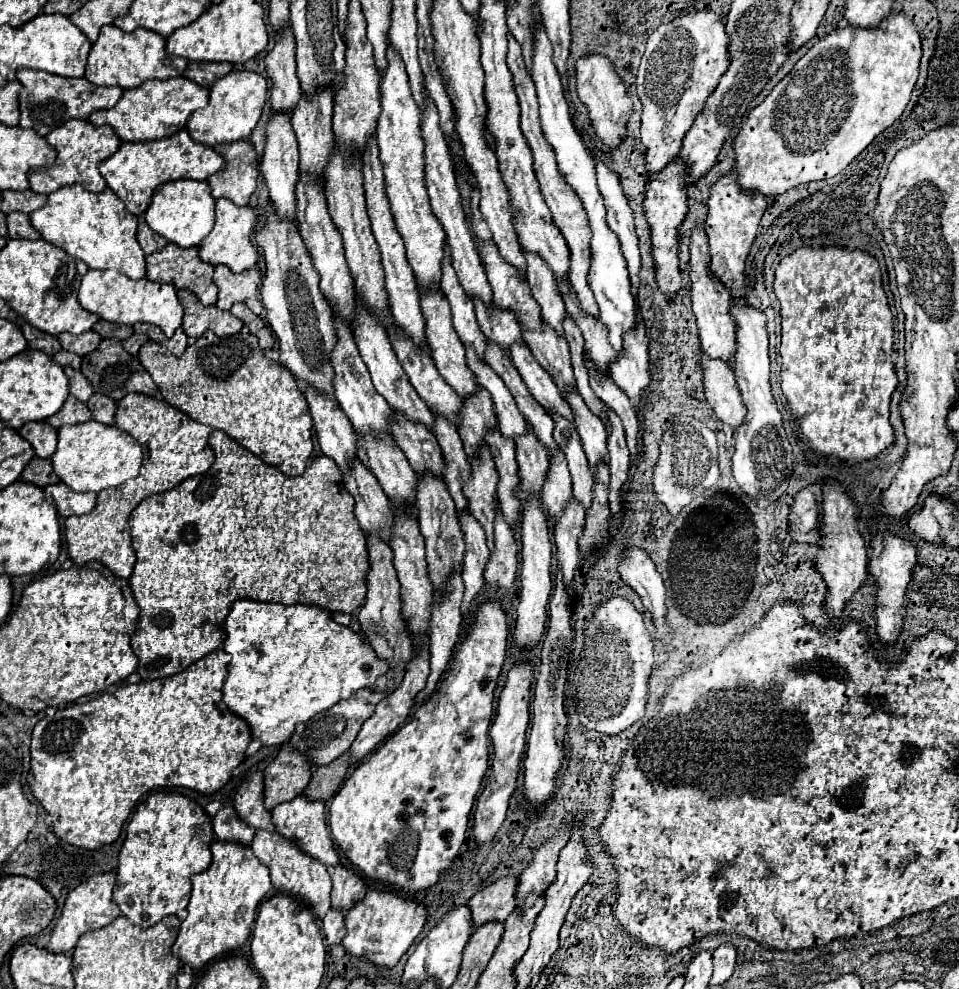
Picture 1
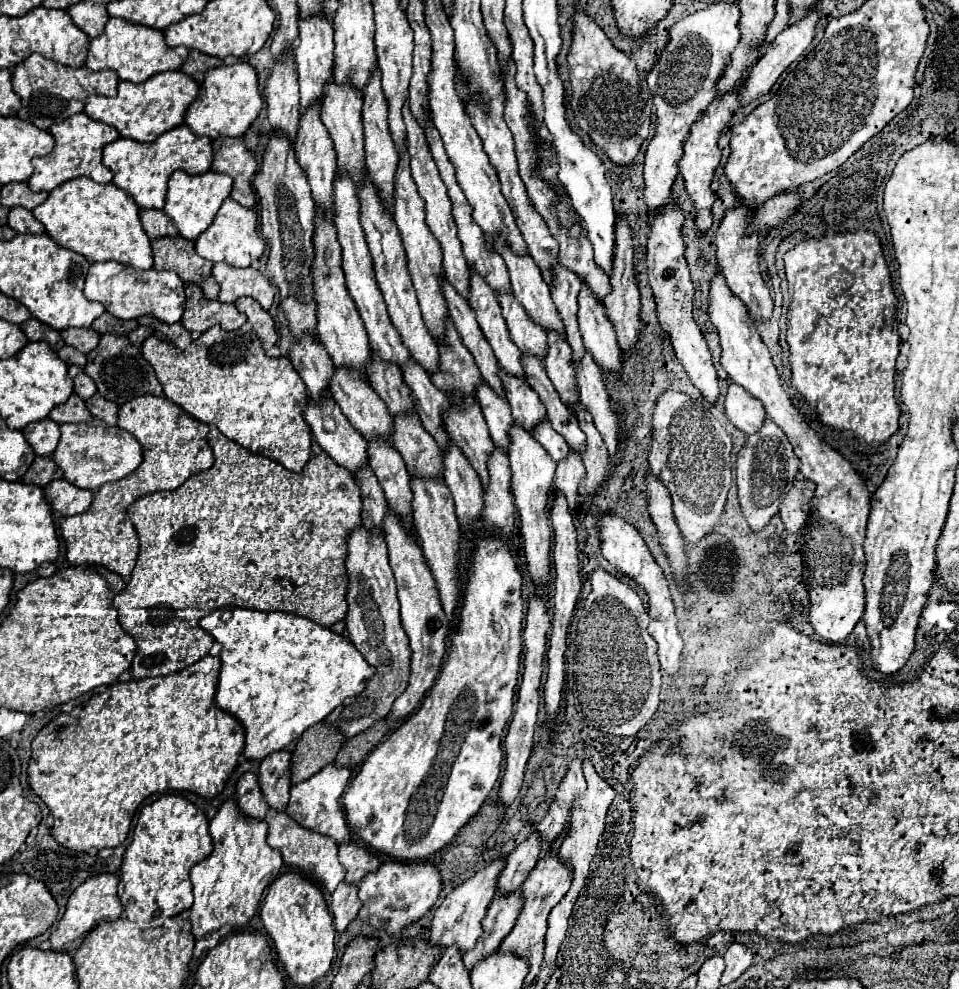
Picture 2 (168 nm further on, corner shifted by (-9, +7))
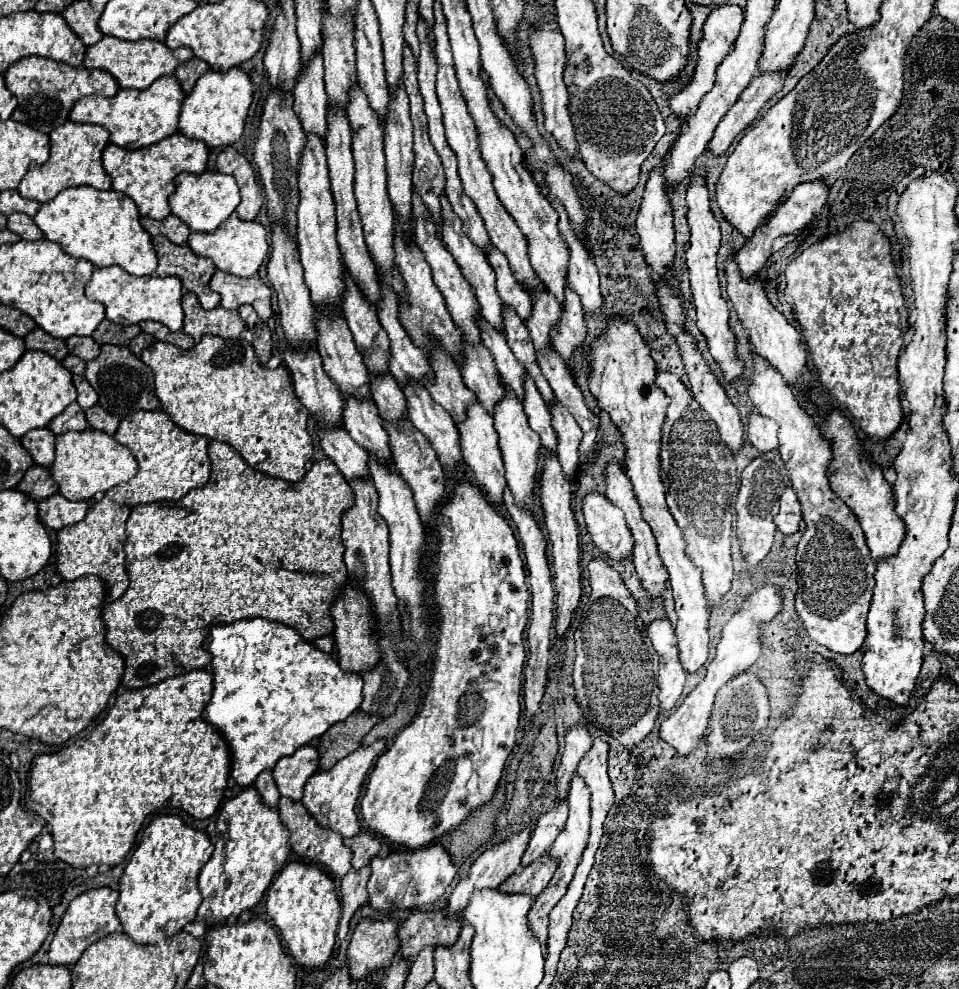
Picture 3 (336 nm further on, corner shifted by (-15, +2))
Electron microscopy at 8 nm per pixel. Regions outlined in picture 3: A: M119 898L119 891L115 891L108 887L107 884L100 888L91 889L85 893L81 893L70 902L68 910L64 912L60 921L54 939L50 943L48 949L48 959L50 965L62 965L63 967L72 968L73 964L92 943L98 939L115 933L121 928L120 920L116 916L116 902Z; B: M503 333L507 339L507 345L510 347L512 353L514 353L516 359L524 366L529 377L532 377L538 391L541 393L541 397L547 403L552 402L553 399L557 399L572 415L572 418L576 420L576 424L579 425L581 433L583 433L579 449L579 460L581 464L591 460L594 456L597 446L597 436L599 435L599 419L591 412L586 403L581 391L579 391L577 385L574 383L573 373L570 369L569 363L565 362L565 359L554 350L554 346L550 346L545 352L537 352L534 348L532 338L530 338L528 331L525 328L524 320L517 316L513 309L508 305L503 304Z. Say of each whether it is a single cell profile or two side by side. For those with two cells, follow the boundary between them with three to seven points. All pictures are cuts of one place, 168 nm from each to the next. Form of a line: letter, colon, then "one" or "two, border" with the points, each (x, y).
A: one
B: two, border (537, 352), (535, 354), (535, 361), (555, 398)

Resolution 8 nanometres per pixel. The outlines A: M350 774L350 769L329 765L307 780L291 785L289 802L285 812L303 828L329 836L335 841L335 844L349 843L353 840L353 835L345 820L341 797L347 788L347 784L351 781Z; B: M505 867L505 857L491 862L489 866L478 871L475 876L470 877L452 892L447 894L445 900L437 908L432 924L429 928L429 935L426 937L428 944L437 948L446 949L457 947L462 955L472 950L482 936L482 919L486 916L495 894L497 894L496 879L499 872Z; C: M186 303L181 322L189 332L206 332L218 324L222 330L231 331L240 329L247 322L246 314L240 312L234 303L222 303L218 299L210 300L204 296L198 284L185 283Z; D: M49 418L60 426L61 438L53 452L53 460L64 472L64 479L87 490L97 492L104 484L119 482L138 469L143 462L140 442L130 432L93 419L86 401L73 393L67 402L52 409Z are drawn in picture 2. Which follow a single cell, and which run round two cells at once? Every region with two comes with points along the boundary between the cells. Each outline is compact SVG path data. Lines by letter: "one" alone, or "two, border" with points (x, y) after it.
A: one
B: one
C: one
D: two, border (93, 419), (87, 422), (59, 424)

